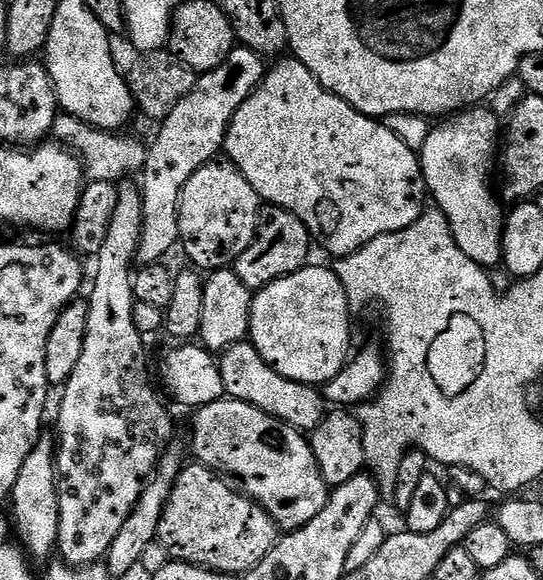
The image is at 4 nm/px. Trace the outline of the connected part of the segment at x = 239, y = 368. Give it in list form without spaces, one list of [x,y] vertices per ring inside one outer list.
[[[244,341],[227,348],[218,356],[221,378],[226,394],[232,399],[253,405],[274,419],[280,419],[298,431],[310,433],[315,430],[325,414],[325,400],[310,383],[298,383],[292,379],[281,377],[268,363],[250,341]]]

